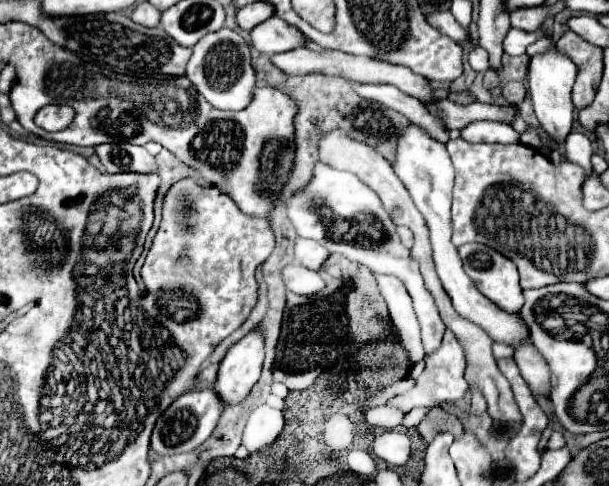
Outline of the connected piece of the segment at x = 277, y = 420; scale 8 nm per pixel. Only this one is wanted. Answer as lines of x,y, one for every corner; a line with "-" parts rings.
267,404
255,408
249,418
247,426
243,430
243,444
247,446
249,452
257,452
279,438
283,432
283,414
281,410
269,408

